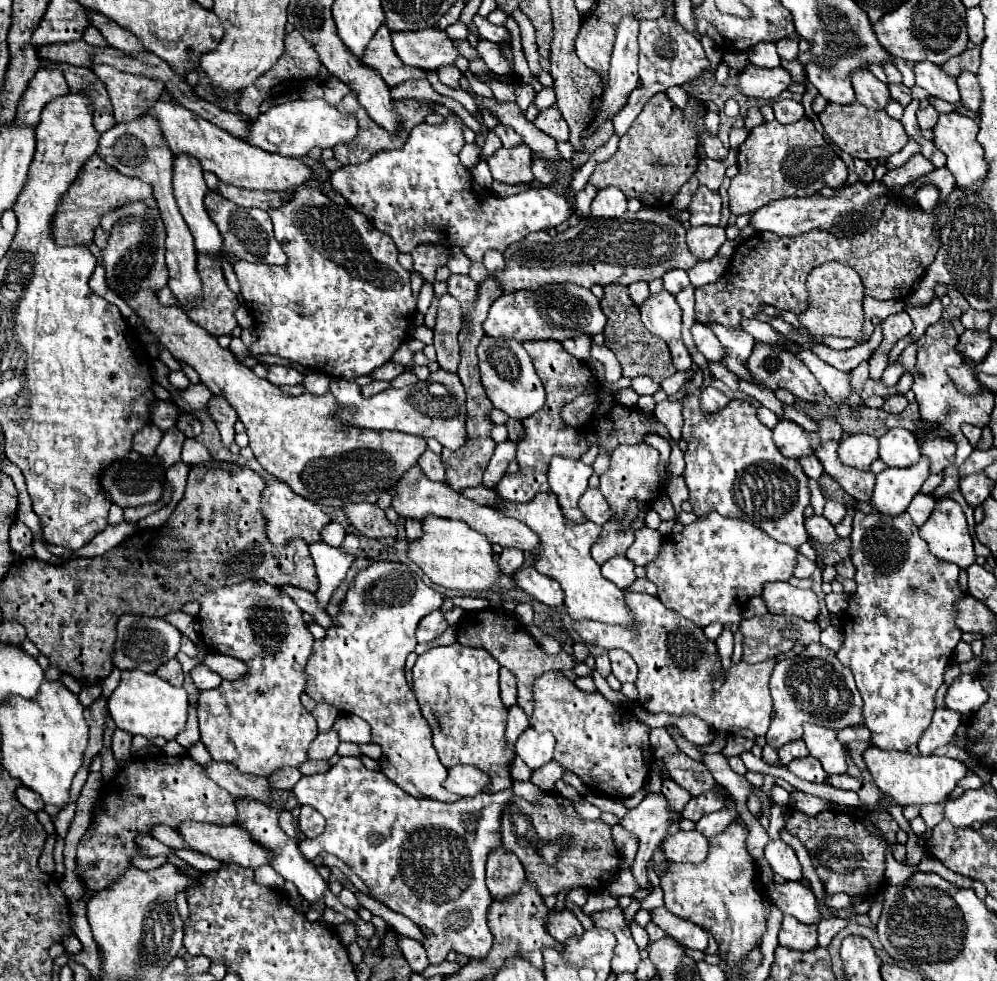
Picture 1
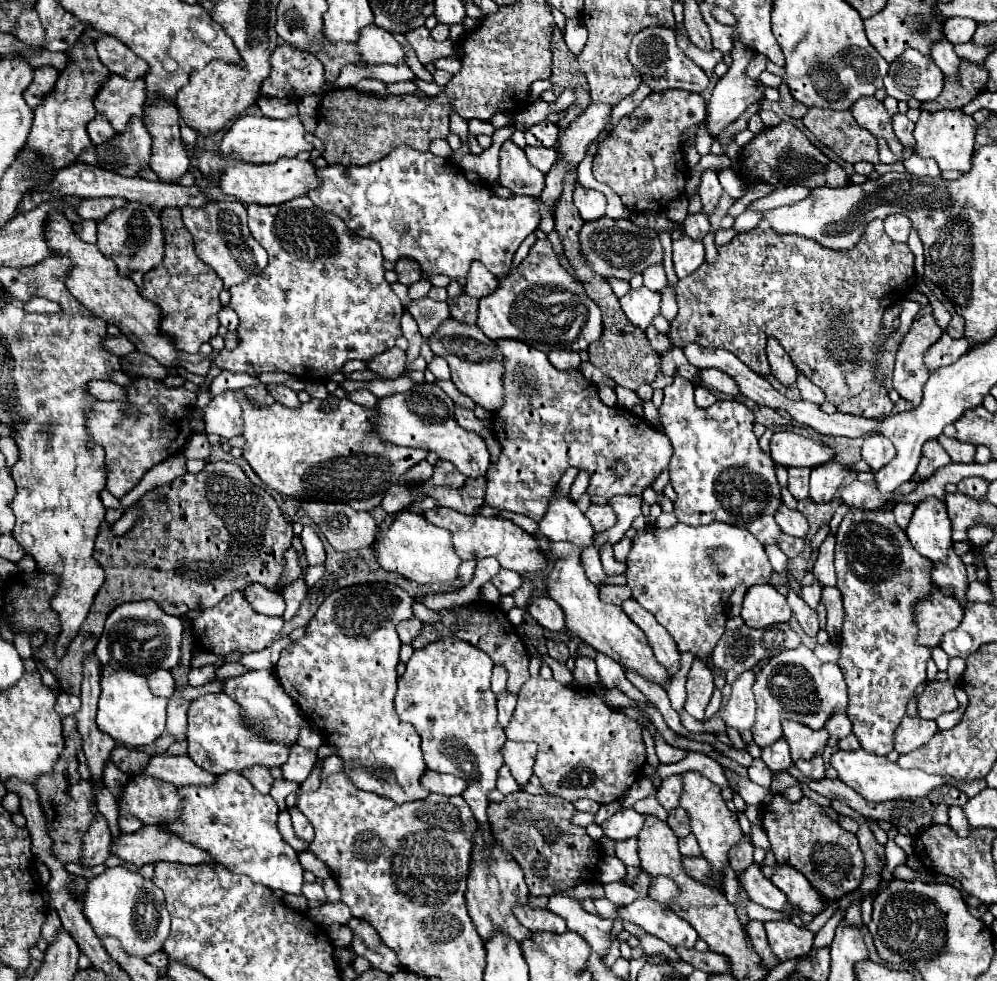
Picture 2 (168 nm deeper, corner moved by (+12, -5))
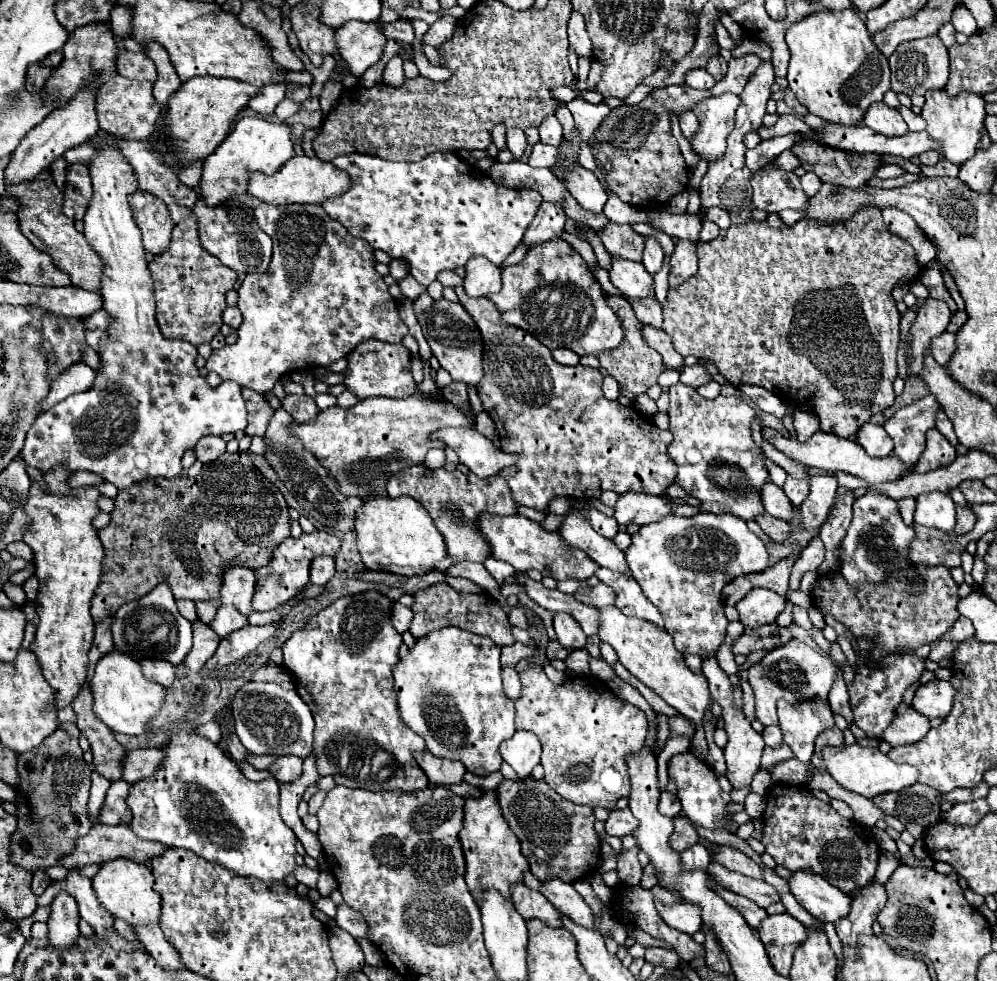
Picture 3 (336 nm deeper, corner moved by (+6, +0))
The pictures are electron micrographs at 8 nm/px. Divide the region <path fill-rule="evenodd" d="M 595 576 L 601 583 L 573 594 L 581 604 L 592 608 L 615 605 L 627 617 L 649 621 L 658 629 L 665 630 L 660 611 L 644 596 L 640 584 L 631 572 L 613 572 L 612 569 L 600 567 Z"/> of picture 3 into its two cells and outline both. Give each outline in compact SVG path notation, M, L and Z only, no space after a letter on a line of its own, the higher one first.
M600 567L595 574L605 585L616 591L615 608L627 617L642 619L665 630L664 620L658 608L644 596L640 584L631 572L613 572L612 569Z
M599 583L596 587L579 591L573 594L576 600L581 604L590 605L592 608L607 608L607 606L615 605L616 591L612 586Z

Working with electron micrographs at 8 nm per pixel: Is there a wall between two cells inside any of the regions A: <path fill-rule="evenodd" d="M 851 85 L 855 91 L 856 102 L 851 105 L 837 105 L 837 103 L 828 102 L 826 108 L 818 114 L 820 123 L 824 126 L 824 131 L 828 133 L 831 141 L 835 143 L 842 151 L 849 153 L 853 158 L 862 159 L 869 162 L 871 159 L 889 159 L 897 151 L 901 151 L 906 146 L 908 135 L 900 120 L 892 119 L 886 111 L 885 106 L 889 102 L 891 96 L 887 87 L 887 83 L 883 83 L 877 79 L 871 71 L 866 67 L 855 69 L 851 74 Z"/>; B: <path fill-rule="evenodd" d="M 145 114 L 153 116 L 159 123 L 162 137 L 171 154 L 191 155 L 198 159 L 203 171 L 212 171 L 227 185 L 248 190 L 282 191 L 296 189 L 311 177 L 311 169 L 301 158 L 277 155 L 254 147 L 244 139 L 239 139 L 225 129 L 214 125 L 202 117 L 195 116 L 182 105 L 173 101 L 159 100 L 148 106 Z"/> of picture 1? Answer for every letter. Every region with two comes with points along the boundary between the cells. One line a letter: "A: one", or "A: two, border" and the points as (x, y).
A: two, border (856, 102), (861, 102), (870, 108), (883, 110)
B: one

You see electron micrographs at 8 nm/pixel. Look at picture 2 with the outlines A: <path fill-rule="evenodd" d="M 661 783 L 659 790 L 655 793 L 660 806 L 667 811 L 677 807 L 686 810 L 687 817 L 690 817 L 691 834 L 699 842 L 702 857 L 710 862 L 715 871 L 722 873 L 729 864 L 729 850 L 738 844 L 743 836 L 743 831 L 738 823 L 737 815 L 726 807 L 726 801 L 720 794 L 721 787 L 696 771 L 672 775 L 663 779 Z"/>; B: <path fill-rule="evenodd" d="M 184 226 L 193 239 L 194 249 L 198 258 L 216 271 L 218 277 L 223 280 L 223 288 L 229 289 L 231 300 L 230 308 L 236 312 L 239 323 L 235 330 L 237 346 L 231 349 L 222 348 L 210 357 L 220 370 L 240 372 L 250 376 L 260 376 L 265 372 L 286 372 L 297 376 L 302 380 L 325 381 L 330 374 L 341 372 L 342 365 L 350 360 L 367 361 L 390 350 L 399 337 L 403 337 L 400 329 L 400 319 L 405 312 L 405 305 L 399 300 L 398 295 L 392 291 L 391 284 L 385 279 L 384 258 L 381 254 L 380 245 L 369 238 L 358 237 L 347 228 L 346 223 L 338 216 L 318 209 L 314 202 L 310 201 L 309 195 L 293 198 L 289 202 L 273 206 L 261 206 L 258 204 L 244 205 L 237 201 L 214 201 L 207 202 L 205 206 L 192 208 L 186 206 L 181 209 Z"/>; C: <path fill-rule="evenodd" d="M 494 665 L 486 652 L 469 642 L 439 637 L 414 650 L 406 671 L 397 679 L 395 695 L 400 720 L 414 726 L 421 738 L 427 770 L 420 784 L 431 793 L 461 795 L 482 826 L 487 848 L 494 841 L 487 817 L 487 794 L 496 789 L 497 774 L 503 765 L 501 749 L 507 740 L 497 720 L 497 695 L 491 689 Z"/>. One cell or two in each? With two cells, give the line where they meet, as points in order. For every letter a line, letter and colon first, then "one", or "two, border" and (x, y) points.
A: two, border (681, 775), (681, 791), (678, 798), (679, 806)
B: two, border (246, 206), (247, 227), (265, 249), (268, 260), (259, 273), (247, 277), (229, 289)
C: two, border (427, 769), (453, 773), (460, 777), (466, 785), (461, 795)

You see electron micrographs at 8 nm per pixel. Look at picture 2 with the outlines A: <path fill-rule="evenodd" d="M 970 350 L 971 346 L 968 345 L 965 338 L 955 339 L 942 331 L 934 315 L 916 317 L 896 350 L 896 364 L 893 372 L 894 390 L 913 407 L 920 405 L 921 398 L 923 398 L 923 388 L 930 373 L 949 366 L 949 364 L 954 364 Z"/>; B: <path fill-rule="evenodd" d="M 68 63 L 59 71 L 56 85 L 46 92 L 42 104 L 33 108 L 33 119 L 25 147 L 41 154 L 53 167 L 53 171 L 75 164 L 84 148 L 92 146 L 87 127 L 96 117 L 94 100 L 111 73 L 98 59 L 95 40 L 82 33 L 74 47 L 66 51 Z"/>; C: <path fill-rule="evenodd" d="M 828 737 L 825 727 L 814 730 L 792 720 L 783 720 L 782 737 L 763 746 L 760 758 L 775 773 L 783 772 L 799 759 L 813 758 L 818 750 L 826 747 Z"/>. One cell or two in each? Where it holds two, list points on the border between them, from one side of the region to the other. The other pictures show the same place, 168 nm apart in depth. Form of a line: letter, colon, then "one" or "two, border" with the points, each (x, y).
A: two, border (943, 331), (941, 336), (925, 352), (923, 363), (929, 373)
B: one
C: two, border (782, 736), (787, 744), (789, 756), (793, 761)

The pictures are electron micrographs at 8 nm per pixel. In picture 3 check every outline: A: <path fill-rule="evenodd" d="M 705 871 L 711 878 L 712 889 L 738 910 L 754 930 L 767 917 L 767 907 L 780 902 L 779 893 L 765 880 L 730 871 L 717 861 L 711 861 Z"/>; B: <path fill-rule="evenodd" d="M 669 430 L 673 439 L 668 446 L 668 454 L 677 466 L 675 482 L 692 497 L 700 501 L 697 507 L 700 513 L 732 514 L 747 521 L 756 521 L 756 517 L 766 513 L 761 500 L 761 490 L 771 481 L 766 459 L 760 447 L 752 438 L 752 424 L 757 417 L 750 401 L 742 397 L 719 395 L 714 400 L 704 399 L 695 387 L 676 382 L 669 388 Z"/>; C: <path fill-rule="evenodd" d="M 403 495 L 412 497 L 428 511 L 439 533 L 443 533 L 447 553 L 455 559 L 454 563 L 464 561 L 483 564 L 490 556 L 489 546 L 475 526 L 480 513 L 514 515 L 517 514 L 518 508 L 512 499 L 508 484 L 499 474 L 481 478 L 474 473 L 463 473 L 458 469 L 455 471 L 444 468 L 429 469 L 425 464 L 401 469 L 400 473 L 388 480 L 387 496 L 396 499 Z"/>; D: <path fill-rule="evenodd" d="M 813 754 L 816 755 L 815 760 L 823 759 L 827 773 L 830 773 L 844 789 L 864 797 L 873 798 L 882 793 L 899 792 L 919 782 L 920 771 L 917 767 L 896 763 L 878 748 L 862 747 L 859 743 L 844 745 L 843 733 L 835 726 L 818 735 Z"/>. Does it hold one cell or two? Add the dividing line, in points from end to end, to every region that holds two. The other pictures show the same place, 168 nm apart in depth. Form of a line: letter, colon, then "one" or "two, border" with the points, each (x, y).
A: two, border (711, 880), (715, 880), (724, 887), (746, 896), (765, 910)
B: one
C: one
D: two, border (843, 745), (827, 746), (822, 751), (823, 758)

